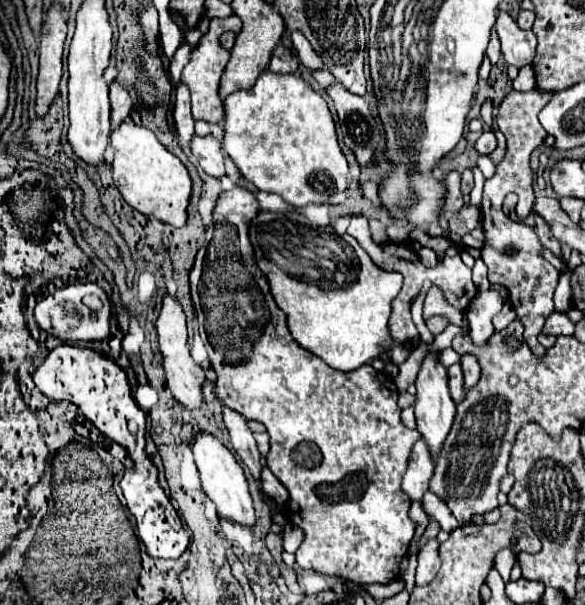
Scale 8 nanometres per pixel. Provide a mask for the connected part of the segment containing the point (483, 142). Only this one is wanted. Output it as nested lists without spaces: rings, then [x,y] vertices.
[[[493,130],[483,132],[483,134],[481,134],[481,138],[479,138],[479,140],[477,140],[477,144],[475,144],[475,148],[477,148],[477,152],[479,152],[479,154],[489,154],[489,152],[493,152],[493,150],[495,150],[495,146],[497,146],[497,140],[495,140]]]

